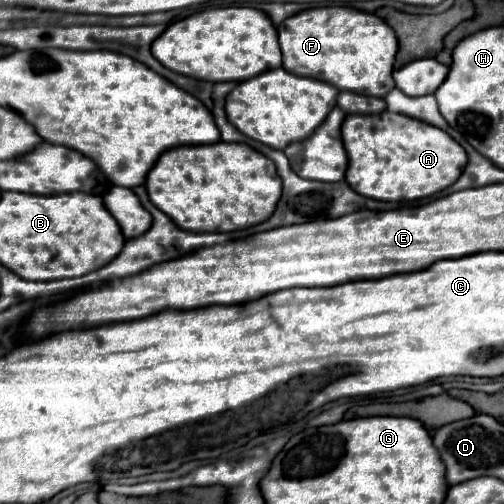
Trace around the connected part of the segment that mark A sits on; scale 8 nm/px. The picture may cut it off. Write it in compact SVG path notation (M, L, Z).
M388 110L372 116L346 116L342 122L342 140L348 154L346 182L358 194L384 202L434 196L460 178L468 160L464 148L444 130Z

